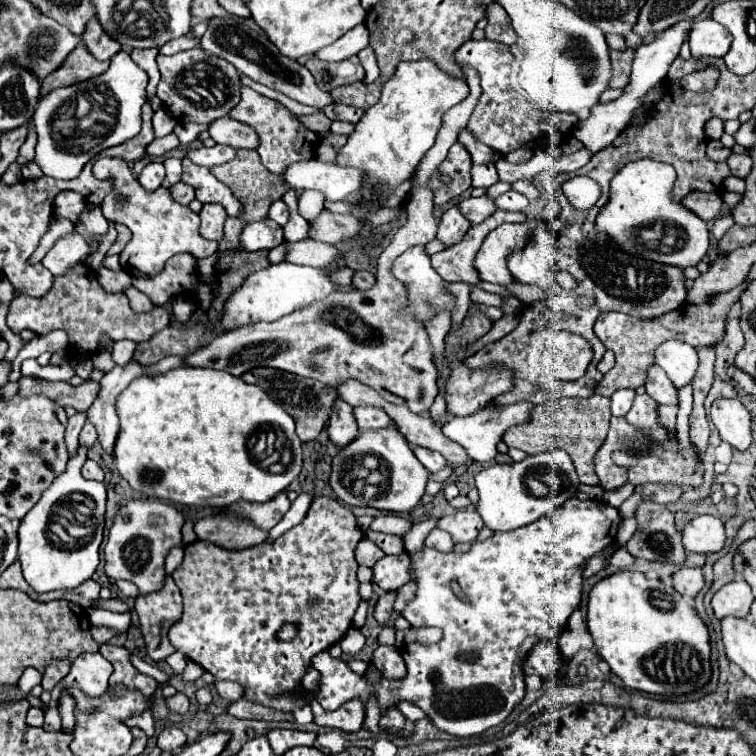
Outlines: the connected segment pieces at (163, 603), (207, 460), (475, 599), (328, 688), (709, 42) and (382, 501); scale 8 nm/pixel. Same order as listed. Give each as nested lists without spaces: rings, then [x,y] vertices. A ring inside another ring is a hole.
[[[171,575],[159,591],[149,595],[139,595],[135,599],[135,611],[139,615],[139,627],[145,639],[145,647],[151,659],[165,659],[175,649],[171,645],[161,645],[165,629],[181,615],[181,593]]]
[[[183,367],[183,369],[173,369],[163,375],[151,377],[147,373],[135,377],[131,385],[117,397],[117,415],[121,419],[121,429],[115,441],[113,449],[113,465],[119,471],[119,475],[139,493],[147,493],[151,499],[163,499],[163,501],[173,501],[181,505],[196,505],[201,507],[226,507],[235,501],[269,501],[277,493],[285,491],[291,481],[301,473],[301,441],[295,435],[295,421],[289,417],[289,413],[277,405],[261,387],[245,383],[241,377],[233,377],[223,371],[215,369],[195,369],[195,367]]]
[[[573,497],[563,503],[559,511],[553,511],[527,527],[507,533],[497,531],[487,541],[475,541],[463,555],[439,553],[435,549],[413,553],[413,579],[419,589],[417,597],[401,611],[401,615],[411,627],[439,627],[443,639],[435,645],[407,643],[399,649],[407,665],[407,677],[399,683],[383,679],[383,687],[379,685],[377,691],[379,705],[391,707],[397,699],[413,701],[437,729],[457,737],[477,735],[505,721],[525,695],[523,659],[535,643],[559,637],[567,617],[581,601],[581,569],[585,561],[615,541],[619,523],[621,513],[605,501],[581,501]]]
[[[327,651],[323,655],[315,655],[313,667],[321,673],[317,699],[327,711],[339,709],[351,697],[359,697],[365,703],[369,693],[375,693],[375,685],[365,677],[353,675],[343,659],[333,659]]]
[[[713,17],[695,19],[689,33],[689,45],[693,57],[723,57],[731,47],[731,35],[727,27],[717,23]]]
[[[391,423],[379,431],[359,431],[359,435],[347,447],[343,447],[339,455],[333,457],[329,487],[333,489],[335,497],[347,505],[375,507],[383,511],[403,513],[403,511],[411,511],[421,501],[425,493],[427,477],[429,471],[419,463],[419,459],[415,459],[415,453],[411,451],[407,439],[399,433],[397,425]],[[373,471],[377,473],[375,495],[367,499],[365,497],[367,477]]]

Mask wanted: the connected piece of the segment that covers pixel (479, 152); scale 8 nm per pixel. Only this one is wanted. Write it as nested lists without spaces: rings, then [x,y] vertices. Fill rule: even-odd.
[[[467,127],[459,131],[459,143],[463,143],[463,145],[467,147],[467,151],[471,153],[475,165],[495,163],[495,161],[499,159],[499,153],[497,153],[493,147],[485,145],[483,141],[479,141],[479,139],[477,139],[477,137],[467,129]]]

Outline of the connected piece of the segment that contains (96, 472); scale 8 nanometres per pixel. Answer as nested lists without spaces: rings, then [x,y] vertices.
[[[87,459],[87,461],[85,461],[85,465],[81,467],[81,475],[83,475],[85,479],[103,481],[103,471],[101,471],[101,467],[99,467],[95,461],[91,461],[91,459]]]

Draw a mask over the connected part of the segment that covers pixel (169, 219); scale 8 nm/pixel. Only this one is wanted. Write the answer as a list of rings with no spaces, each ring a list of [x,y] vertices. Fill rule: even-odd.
[[[103,157],[93,165],[93,173],[99,179],[113,179],[113,191],[103,199],[101,209],[109,221],[125,223],[133,237],[121,251],[121,267],[129,275],[139,277],[153,277],[157,275],[165,261],[177,253],[191,253],[197,259],[205,259],[217,253],[217,241],[207,241],[199,235],[199,215],[193,213],[189,207],[171,201],[169,191],[159,187],[155,191],[145,191],[141,183],[135,179],[131,169],[125,161],[119,158]],[[115,195],[123,195],[127,199],[125,205],[115,203]]]

